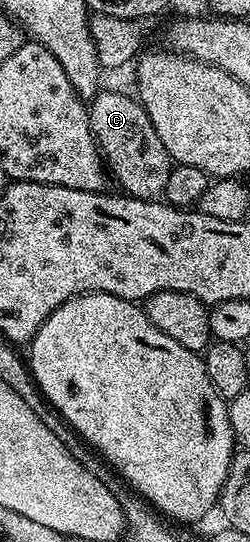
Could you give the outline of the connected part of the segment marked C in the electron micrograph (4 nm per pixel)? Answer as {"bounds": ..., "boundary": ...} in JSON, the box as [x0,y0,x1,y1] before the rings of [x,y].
{"bounds":[87,90,174,200],"boundary":[[[101,90],[87,105],[87,109],[96,147],[111,179],[120,183],[119,191],[138,200],[159,197],[166,186],[166,178],[170,178],[174,161],[166,146],[162,146],[162,138],[158,138],[158,130],[154,130],[154,122],[150,122],[139,99],[124,92]]]}

